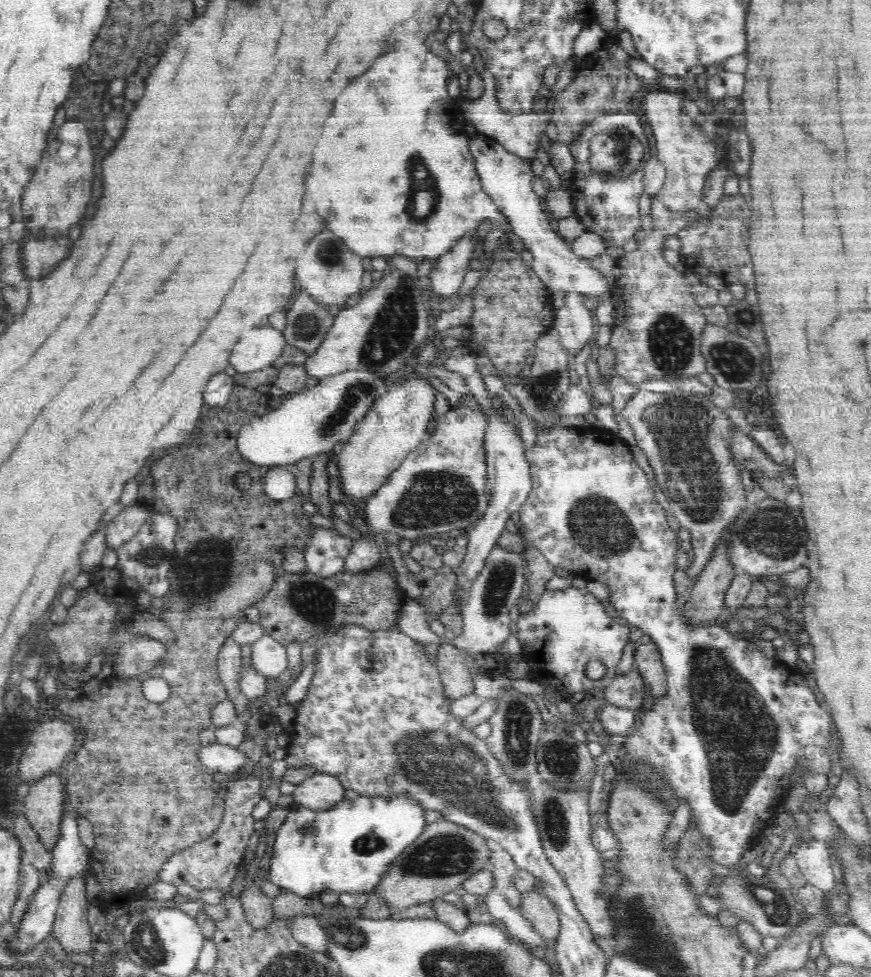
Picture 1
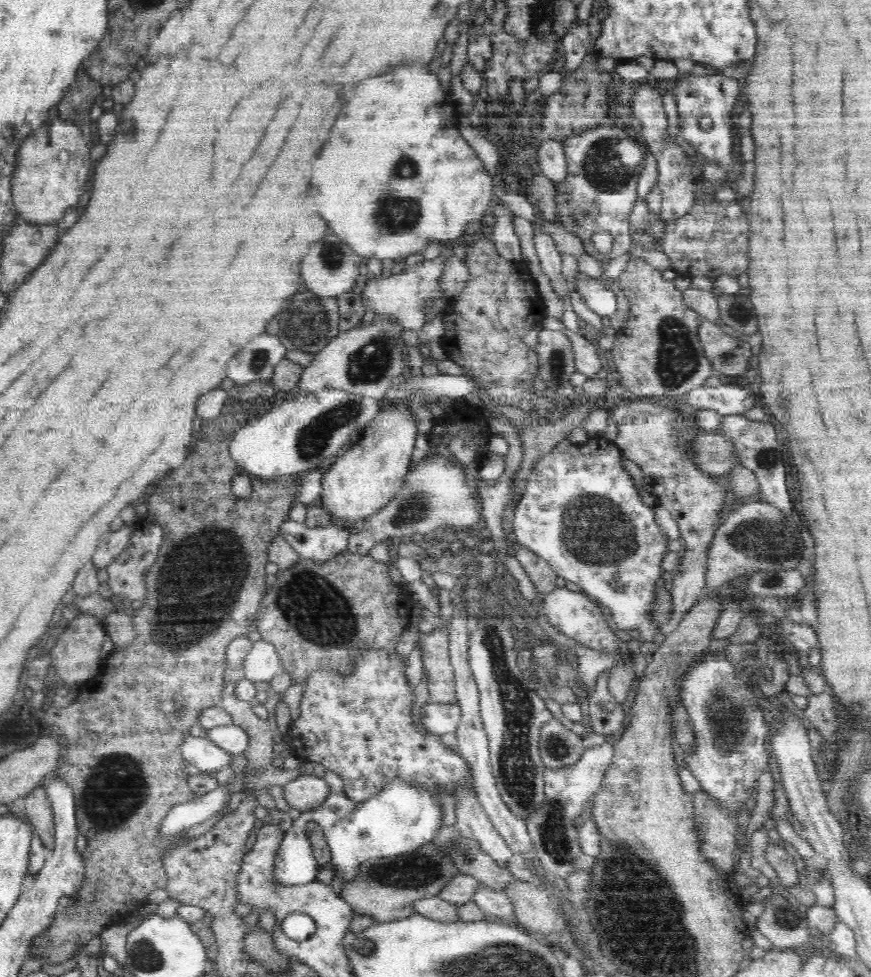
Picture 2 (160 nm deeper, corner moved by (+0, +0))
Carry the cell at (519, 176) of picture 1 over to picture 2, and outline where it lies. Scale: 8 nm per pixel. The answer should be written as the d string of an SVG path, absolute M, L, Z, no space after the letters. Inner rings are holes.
M580 274L578 276L580 280L580 296L584 298L586 306L590 310L596 312L602 316L614 316L616 314L616 294L603 284L603 282L598 281L589 276L589 274Z

